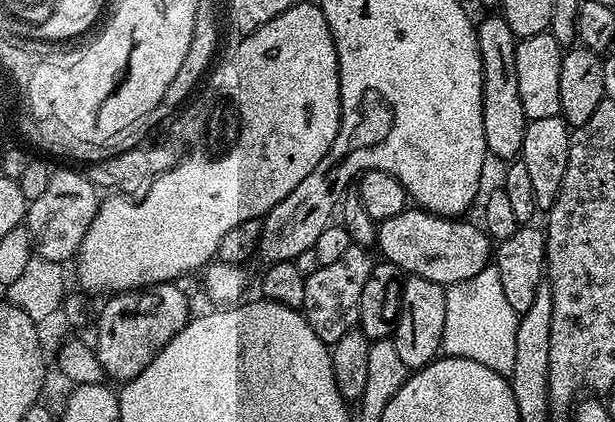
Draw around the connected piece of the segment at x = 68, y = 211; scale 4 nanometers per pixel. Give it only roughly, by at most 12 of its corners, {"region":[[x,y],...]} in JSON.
{"region":[[53,170],[26,226],[33,252],[64,265],[101,196],[87,174]]}

